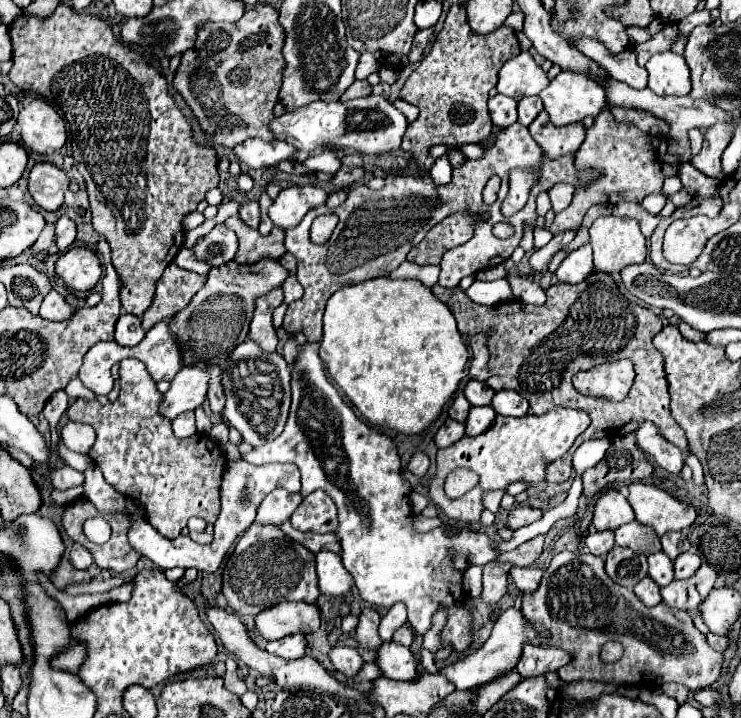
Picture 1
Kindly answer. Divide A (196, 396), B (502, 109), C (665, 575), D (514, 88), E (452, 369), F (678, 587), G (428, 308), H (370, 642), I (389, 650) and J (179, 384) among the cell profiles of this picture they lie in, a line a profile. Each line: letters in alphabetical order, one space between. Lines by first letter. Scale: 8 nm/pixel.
A J
B
C
D
E G
F
H
I

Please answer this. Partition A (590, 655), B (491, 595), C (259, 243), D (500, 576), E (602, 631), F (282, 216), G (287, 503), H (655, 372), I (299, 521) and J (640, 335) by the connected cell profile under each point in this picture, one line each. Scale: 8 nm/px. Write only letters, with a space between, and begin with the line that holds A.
A E
B D
C
F
G
H J
I

